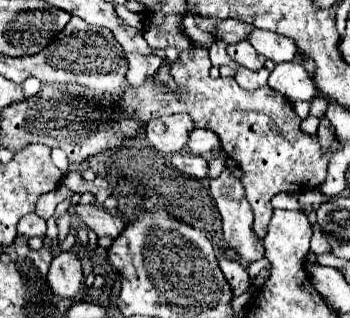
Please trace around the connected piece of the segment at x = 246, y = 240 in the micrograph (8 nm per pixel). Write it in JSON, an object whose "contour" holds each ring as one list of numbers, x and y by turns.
{"contour":[[223,170,217,178,211,180,211,196,215,198,215,204,223,218,223,236,225,236,225,242,229,244,229,248,239,252,243,256,243,260,247,260,247,262,255,262,255,260,263,258,263,242,251,230,253,212,251,212,249,202,245,200,245,190,243,190,241,178]]}

